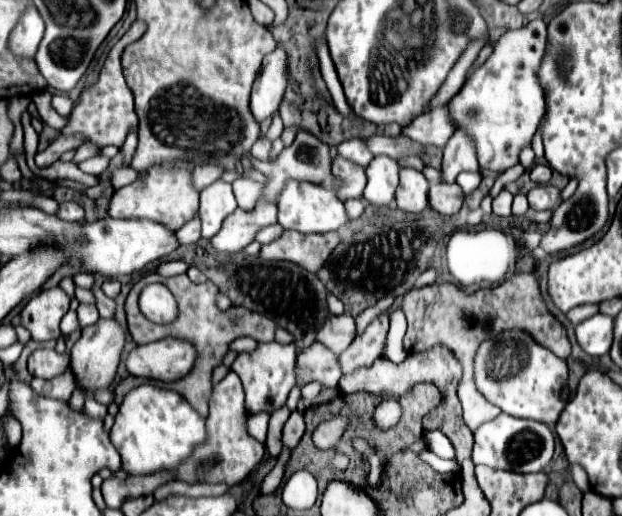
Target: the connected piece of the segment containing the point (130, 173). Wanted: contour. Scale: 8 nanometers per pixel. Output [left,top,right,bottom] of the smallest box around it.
[111,167,139,189]

